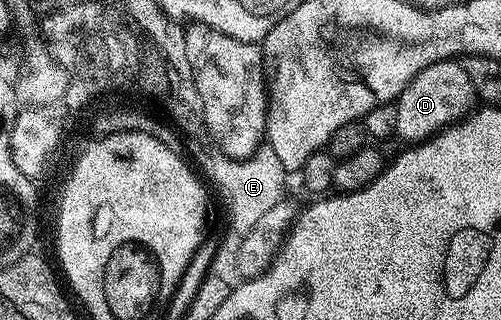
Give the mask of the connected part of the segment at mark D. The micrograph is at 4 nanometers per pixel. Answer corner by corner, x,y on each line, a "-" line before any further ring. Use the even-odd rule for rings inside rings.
455,60
429,64
429,68
421,68
421,72
417,72
413,80
409,80
409,84
393,103
397,112
395,134
403,137
407,144
425,142
446,130
448,126
463,121
472,113
476,102
473,84
469,82
462,64

